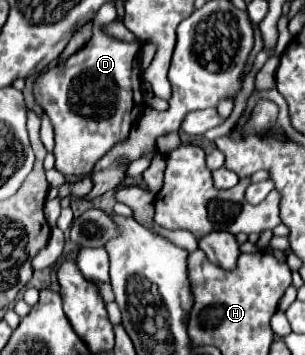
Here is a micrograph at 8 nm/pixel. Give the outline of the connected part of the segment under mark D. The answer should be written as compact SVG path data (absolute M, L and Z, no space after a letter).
M95 24L93 26L93 38L91 42L77 50L63 66L51 68L35 82L35 98L41 104L43 112L51 118L51 124L55 128L55 168L63 176L89 176L97 164L97 160L113 148L113 144L125 140L129 136L129 130L133 122L143 112L143 90L141 90L141 68L139 68L139 50L141 42L123 42L117 40Z

